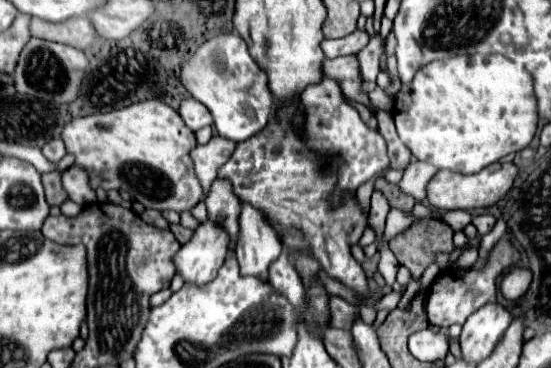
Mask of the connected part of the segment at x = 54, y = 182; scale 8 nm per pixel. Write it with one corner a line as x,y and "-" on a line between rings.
42,173
42,185
44,185
46,201
50,205
62,205
68,199
60,181
60,173

